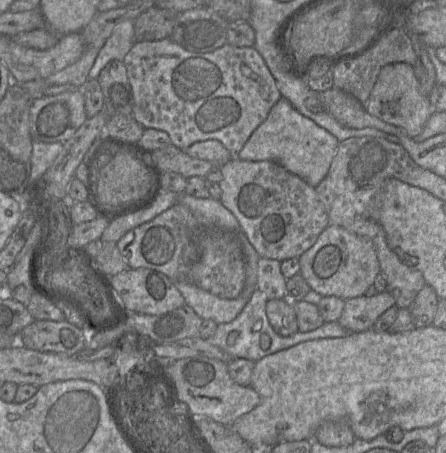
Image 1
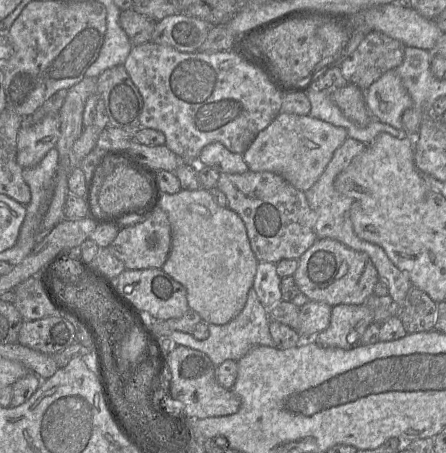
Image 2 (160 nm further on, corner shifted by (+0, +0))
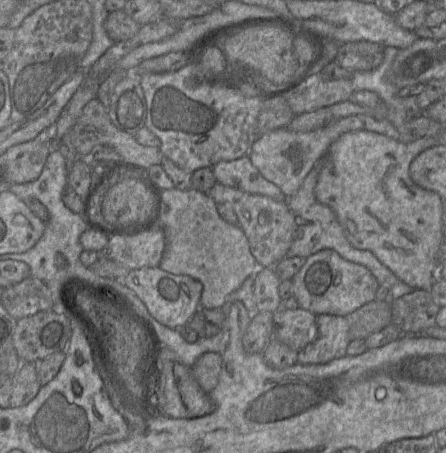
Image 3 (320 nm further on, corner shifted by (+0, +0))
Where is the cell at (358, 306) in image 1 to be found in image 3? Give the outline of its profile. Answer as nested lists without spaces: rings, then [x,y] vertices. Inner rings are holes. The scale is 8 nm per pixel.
[[[323,314],[316,316],[317,336],[298,352],[302,365],[326,364],[346,355],[351,341],[348,317]]]

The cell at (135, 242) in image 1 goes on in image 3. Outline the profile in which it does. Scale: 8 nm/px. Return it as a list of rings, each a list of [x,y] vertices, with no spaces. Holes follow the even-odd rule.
[[[157,225],[134,236],[115,235],[99,253],[132,270],[159,266],[164,249],[165,235]]]

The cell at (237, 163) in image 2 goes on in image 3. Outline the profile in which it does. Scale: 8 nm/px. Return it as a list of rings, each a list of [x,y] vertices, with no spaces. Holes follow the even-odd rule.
[[[249,156],[232,161],[221,161],[212,167],[216,182],[239,189],[249,194],[270,197],[276,201],[286,201],[287,197],[272,182],[266,180],[251,163]]]

